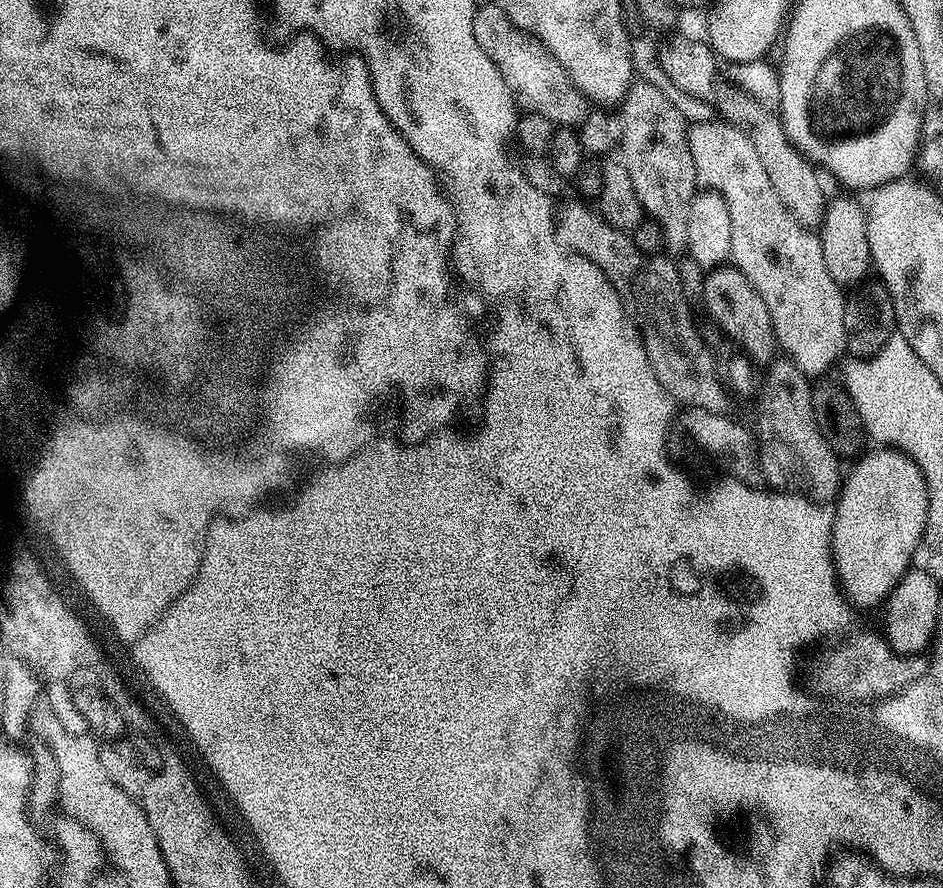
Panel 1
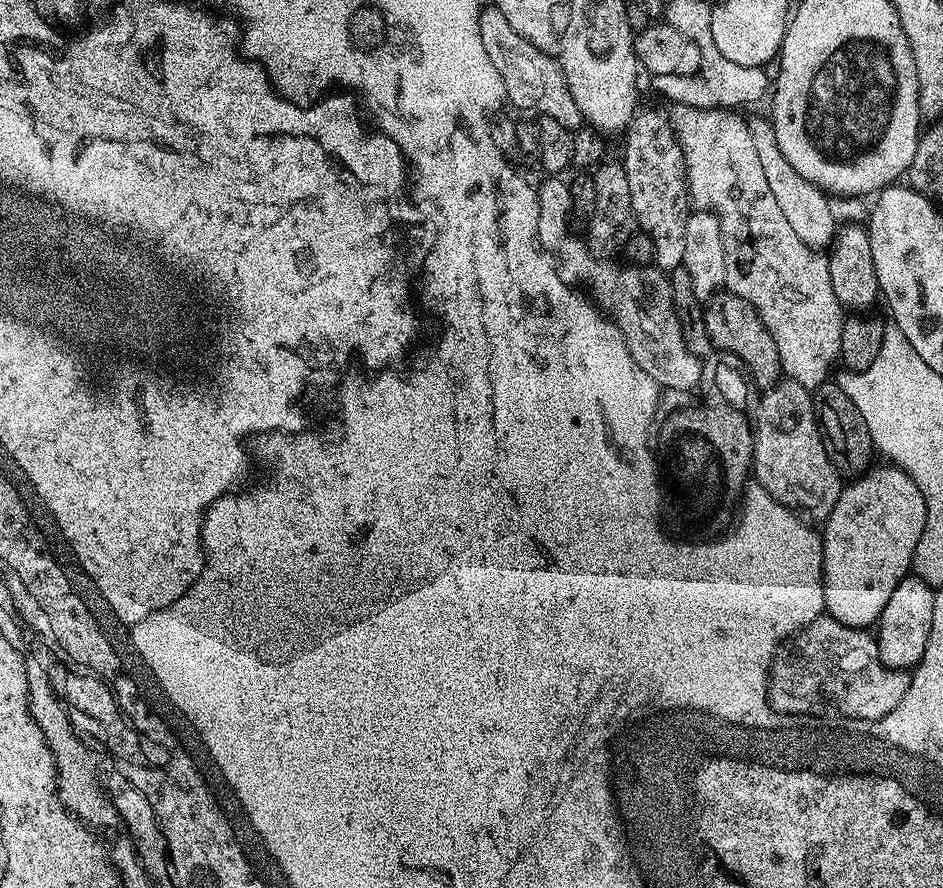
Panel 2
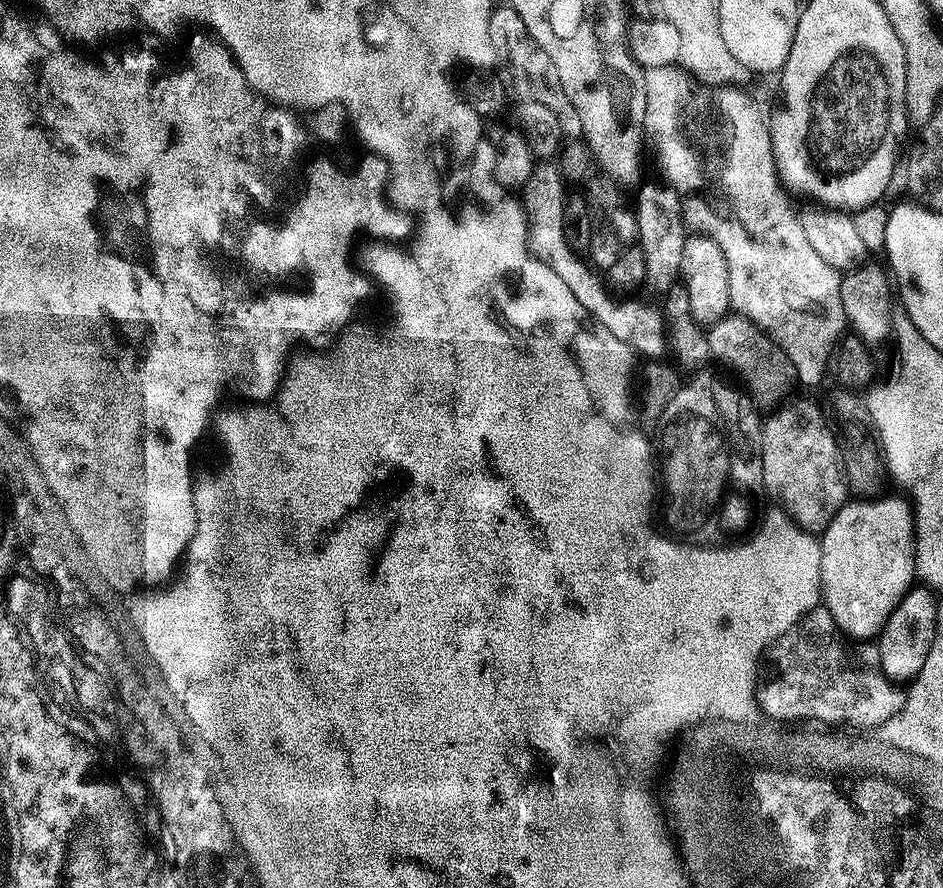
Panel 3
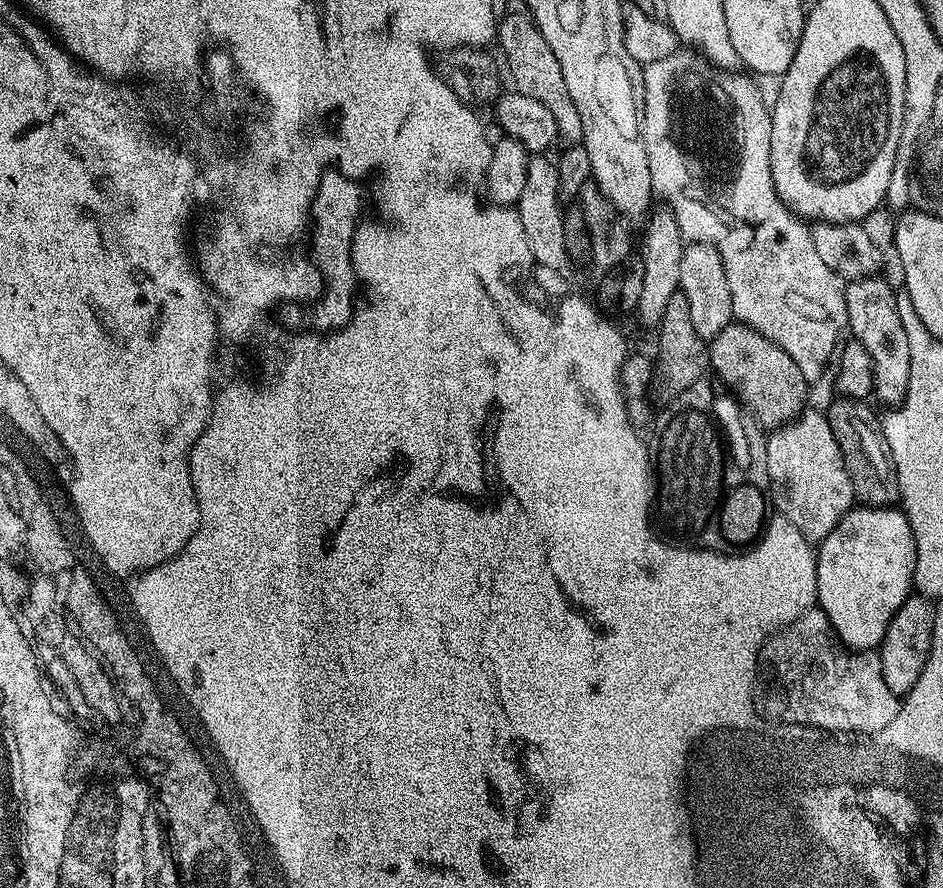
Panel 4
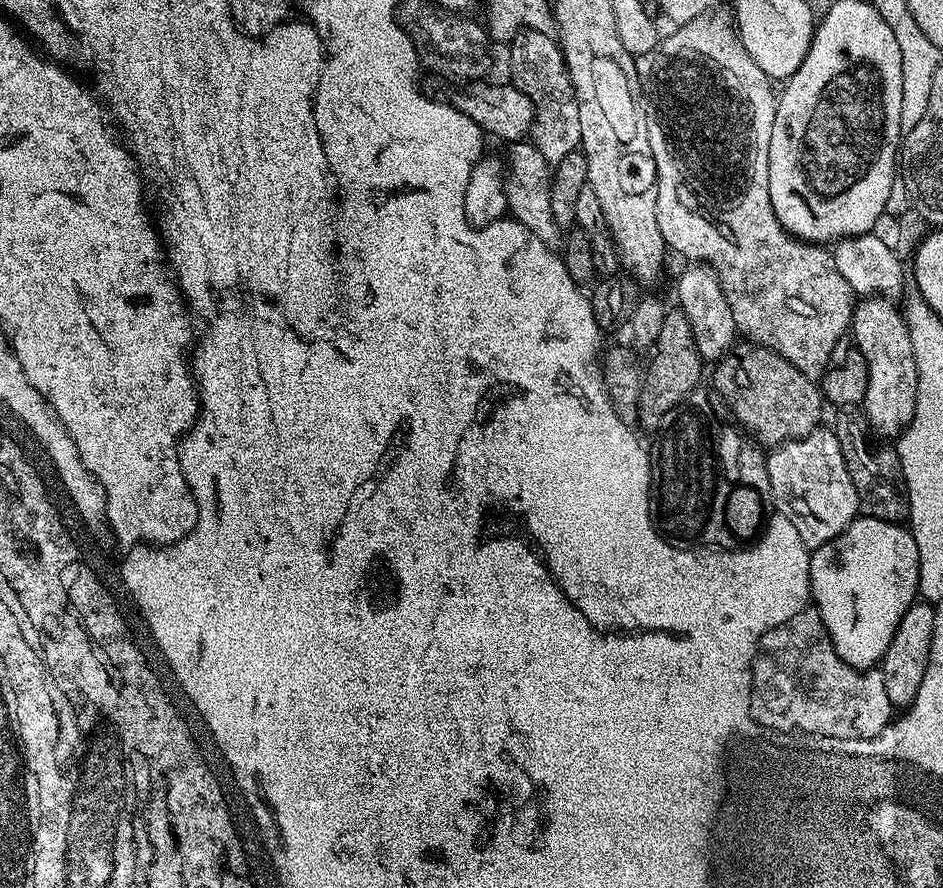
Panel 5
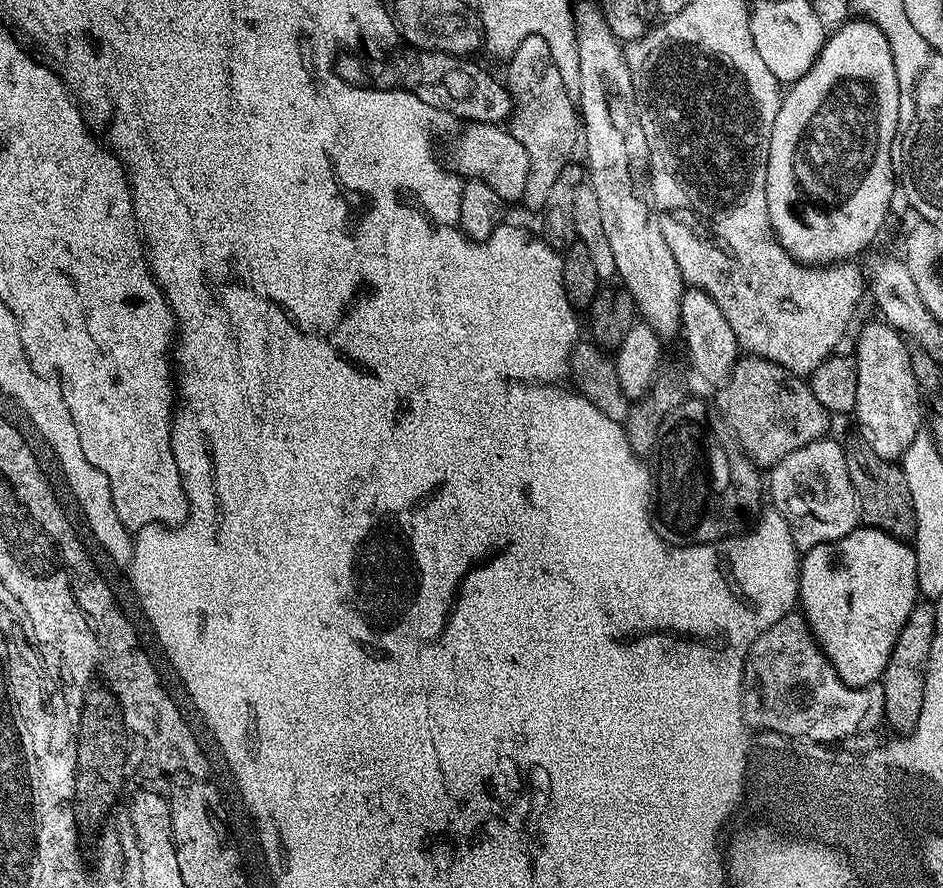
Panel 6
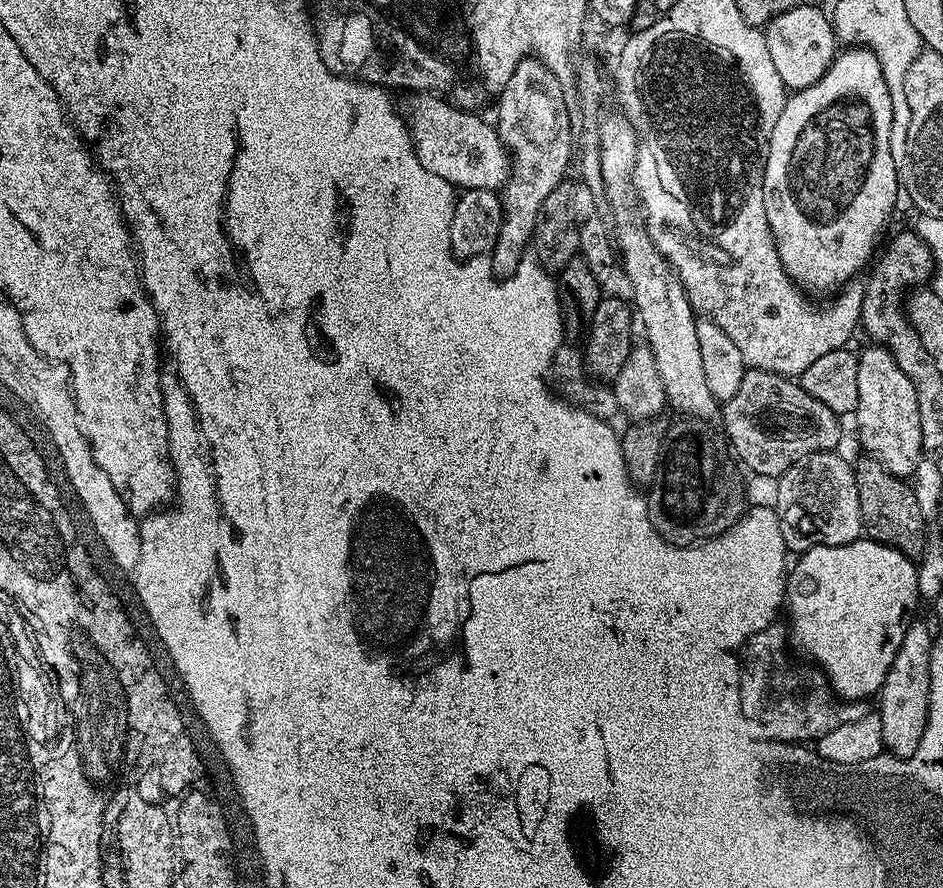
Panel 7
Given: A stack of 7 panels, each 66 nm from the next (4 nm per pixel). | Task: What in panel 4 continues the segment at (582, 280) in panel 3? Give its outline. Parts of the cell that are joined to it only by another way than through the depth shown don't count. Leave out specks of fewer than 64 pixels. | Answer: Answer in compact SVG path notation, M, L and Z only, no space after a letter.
M544 154L529 155L525 186L522 189L520 199L514 204L514 208L519 213L522 229L529 240L529 249L533 252L533 258L536 259L537 264L563 273L565 271L564 264L569 263L566 246L562 238L564 213L562 201L558 194L556 165L551 159L548 161L548 158Z

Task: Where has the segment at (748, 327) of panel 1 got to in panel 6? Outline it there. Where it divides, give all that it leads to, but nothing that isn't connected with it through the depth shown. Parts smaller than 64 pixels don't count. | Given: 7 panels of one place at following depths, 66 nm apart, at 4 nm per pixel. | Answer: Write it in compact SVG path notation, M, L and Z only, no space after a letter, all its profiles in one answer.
M741 355L737 359L736 365L732 367L731 374L717 392L720 393L716 396L714 408L720 413L721 421L734 437L738 448L760 470L771 469L772 465L782 458L786 458L786 454L790 454L815 440L823 440L829 435L829 413L824 411L818 398L814 398L811 383L761 356Z

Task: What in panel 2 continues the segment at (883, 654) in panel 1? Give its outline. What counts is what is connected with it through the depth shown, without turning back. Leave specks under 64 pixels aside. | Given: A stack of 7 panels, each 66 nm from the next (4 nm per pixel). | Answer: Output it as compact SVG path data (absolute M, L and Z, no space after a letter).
M825 614L783 641L780 651L772 658L770 671L766 676L766 690L774 690L773 704L780 711L802 709L800 698L818 698L818 694L822 694L826 696L826 701L830 701L832 696L831 701L834 702L836 711L843 717L852 718L852 708L858 708L855 719L877 720L890 714L890 710L894 710L894 706L902 702L906 690L910 690L911 681L911 671L884 667L876 645L876 637L871 631L851 628Z

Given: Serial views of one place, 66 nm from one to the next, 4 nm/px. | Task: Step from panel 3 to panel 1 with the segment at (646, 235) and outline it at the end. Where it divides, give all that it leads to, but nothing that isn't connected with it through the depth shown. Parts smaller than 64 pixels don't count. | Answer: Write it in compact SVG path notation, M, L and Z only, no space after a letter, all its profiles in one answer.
M633 82L628 87L628 93L624 95L623 108L624 112L619 113L620 121L622 121L622 134L618 152L626 170L630 170L630 182L634 182L634 194L638 194L638 202L642 202L645 217L653 220L662 230L664 248L669 253L683 253L688 246L686 226L690 226L690 202L698 191L694 158L690 154L690 142L688 141L689 121L684 119L677 107L666 98L666 95L662 94L661 90L658 90L653 82L647 82L647 84Z

